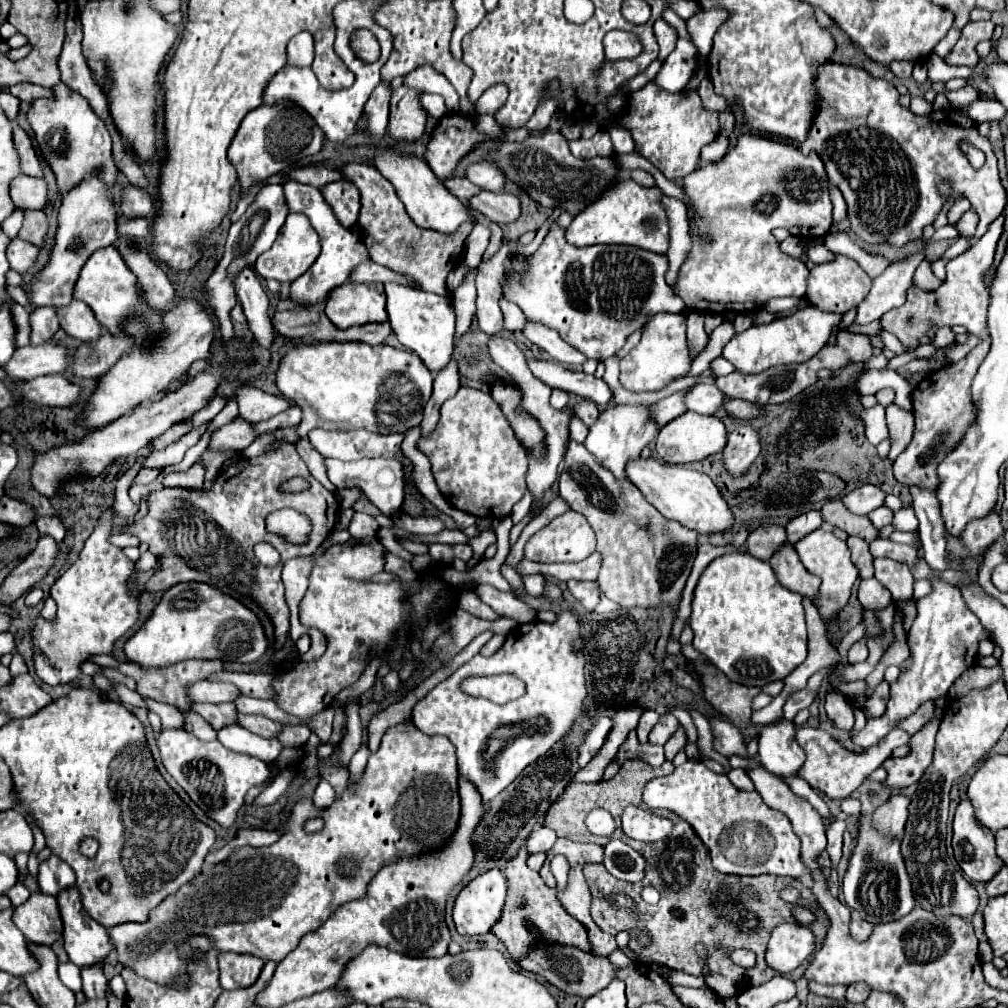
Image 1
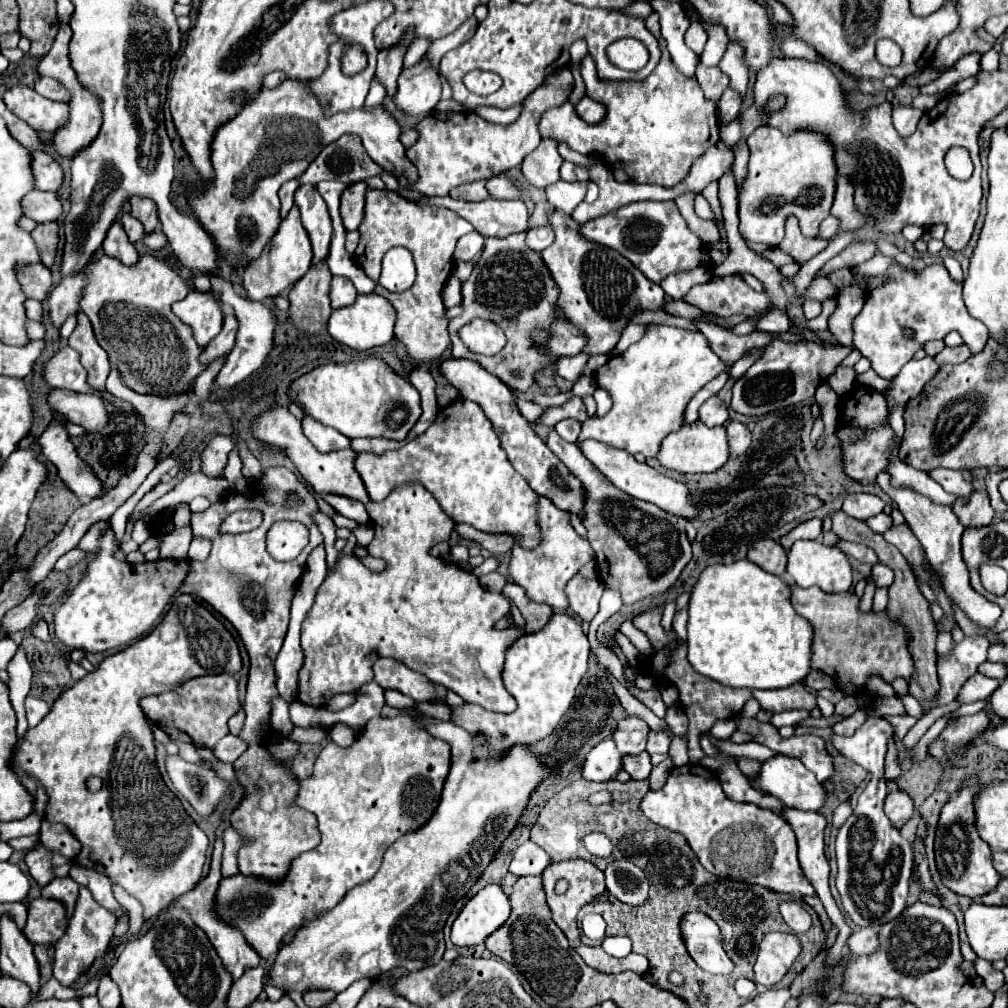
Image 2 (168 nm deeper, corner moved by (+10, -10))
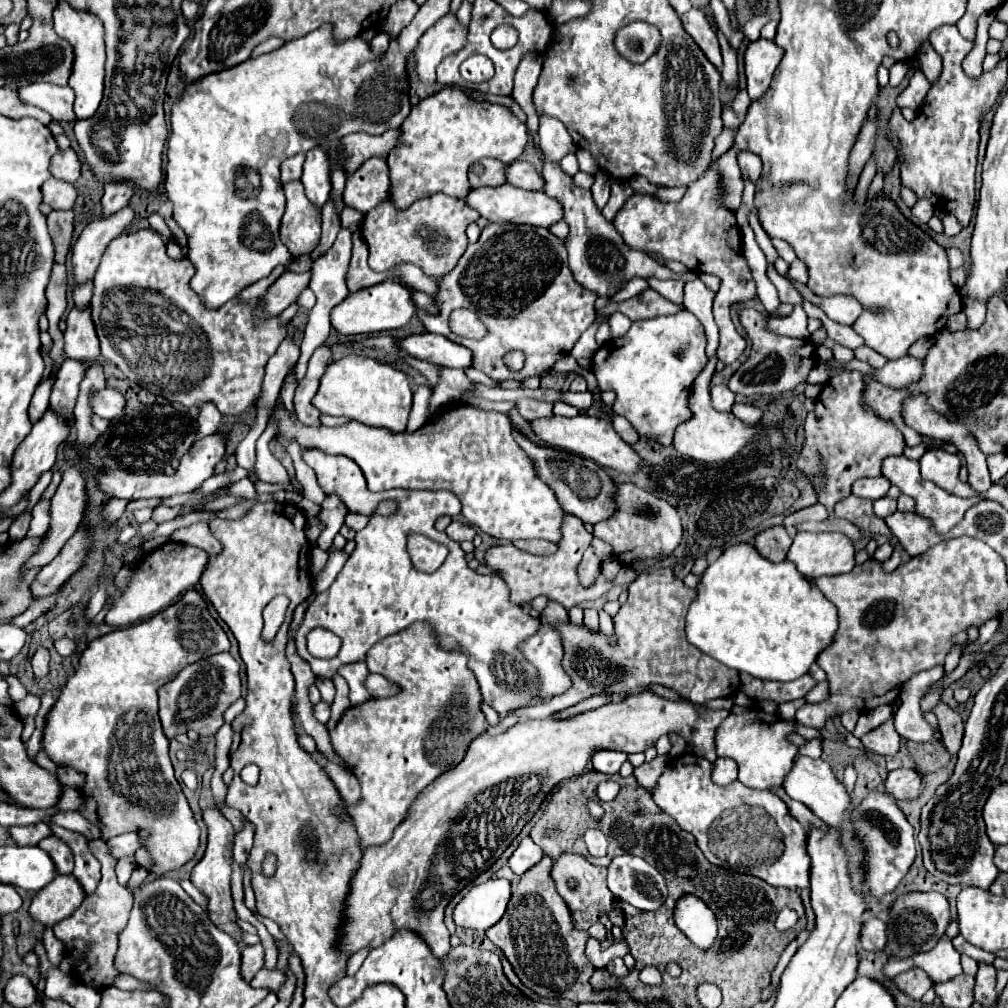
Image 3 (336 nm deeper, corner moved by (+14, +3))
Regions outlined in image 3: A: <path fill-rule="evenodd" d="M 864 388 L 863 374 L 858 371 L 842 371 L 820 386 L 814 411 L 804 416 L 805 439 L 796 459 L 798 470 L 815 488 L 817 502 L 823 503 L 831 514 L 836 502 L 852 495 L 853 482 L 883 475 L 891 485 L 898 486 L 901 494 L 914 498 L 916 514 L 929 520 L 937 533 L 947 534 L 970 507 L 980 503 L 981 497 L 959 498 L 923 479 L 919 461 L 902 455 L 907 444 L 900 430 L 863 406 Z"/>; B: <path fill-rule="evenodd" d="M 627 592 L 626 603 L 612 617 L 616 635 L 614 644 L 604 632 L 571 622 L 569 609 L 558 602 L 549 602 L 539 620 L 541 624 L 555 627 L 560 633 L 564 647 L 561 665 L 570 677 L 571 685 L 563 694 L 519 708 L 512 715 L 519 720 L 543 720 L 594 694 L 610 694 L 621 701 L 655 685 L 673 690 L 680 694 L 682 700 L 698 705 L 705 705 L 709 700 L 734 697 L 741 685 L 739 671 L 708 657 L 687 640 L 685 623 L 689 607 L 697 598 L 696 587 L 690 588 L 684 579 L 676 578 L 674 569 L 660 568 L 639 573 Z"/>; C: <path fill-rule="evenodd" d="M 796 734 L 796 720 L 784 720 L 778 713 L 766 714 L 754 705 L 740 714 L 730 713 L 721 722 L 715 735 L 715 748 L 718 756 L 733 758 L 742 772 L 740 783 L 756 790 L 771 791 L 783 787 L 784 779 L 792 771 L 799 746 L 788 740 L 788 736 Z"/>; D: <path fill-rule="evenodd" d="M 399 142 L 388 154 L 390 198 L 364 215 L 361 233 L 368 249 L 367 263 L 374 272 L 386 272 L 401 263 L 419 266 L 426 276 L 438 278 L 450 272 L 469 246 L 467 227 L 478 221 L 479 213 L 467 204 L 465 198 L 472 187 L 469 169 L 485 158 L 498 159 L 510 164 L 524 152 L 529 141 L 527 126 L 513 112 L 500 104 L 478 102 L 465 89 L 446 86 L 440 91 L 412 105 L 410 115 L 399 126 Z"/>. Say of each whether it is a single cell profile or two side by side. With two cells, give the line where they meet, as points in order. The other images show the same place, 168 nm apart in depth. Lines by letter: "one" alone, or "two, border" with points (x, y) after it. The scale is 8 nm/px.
A: two, border (901, 455), (888, 455), (880, 466), (882, 474)
B: one
C: one
D: two, border (390, 198), (393, 205), (401, 210), (414, 201), (436, 192), (464, 199)

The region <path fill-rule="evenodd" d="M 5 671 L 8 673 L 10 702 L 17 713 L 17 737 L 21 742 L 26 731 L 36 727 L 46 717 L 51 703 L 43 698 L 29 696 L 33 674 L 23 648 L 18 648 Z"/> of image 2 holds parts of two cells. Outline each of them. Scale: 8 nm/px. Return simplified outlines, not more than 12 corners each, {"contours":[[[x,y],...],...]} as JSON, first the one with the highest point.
{"contours":[[[23,648],[5,669],[10,702],[17,713],[21,742],[29,726],[24,702],[32,669]],[[26,696],[28,726],[36,727],[50,711],[51,703]]]}

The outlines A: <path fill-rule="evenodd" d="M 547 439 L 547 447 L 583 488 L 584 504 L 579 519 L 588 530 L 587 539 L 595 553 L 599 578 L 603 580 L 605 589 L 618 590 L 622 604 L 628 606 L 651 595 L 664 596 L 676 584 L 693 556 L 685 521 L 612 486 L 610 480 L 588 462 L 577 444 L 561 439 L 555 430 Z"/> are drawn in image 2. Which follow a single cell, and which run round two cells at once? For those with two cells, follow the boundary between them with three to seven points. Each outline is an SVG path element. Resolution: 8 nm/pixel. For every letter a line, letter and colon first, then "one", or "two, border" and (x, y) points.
A: one

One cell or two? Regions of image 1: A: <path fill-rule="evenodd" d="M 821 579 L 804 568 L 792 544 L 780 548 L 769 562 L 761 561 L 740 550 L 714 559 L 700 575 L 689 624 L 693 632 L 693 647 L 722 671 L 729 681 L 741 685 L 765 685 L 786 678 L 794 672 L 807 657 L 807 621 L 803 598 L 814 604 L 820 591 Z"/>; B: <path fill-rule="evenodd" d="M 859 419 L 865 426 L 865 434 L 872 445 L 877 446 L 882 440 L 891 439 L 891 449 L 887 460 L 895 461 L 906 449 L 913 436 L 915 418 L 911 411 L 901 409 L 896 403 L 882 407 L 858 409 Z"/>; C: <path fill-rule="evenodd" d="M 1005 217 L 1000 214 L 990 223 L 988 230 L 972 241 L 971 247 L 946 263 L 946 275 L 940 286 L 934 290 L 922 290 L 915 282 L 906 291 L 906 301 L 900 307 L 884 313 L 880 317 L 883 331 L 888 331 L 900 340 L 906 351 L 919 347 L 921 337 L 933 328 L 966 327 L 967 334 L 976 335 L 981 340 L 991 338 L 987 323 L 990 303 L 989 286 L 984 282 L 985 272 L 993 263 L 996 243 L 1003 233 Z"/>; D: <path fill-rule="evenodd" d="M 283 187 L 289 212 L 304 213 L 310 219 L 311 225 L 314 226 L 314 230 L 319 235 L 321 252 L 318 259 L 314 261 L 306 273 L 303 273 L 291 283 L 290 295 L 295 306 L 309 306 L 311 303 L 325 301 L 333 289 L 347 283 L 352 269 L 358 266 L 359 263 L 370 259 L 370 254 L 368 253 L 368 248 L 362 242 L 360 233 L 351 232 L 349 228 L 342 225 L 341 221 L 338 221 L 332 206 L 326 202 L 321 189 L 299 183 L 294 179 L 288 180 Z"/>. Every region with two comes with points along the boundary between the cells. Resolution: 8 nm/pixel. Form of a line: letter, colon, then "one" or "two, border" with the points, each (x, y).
A: two, border (769, 562), (777, 580), (789, 590), (797, 592), (802, 598)
B: two, border (885, 408), (884, 420), (886, 430), (891, 438)
C: one
D: one

